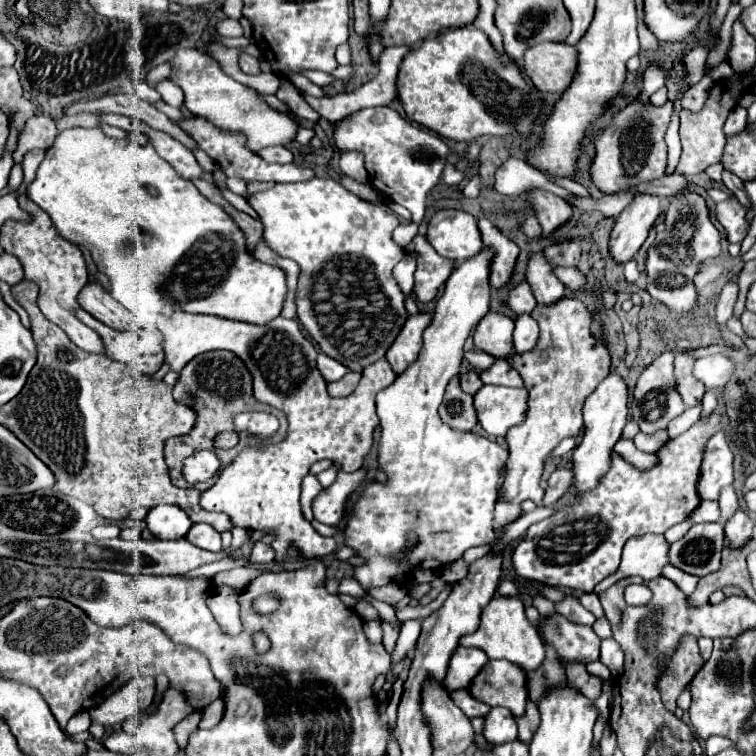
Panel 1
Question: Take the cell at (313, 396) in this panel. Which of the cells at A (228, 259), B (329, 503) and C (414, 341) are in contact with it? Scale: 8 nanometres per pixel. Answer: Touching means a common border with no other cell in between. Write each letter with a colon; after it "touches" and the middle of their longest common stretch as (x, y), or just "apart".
A: touches (222, 317)
B: touches (343, 469)
C: touches (390, 366)

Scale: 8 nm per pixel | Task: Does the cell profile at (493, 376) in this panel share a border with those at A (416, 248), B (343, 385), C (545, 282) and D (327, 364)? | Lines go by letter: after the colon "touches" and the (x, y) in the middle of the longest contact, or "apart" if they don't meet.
A: apart
B: apart
C: apart
D: apart

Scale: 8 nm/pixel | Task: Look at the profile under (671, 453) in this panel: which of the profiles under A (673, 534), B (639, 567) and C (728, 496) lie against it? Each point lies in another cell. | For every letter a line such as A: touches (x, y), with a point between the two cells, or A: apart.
A: touches (675, 524)
B: touches (621, 554)
C: apart

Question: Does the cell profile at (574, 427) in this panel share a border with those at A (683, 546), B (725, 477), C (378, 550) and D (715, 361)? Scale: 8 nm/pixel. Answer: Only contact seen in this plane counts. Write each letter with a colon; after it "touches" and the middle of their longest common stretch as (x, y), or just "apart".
A: apart
B: apart
C: touches (492, 512)
D: apart

